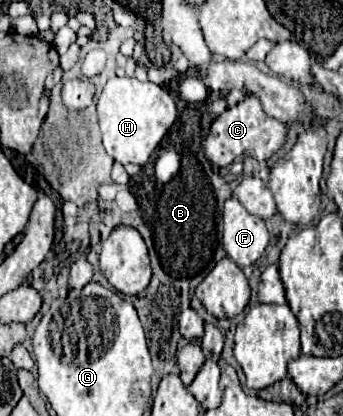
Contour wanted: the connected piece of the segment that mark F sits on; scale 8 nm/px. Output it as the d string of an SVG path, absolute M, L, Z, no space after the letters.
M227 199L223 208L224 229L221 244L239 267L253 265L265 251L269 233L265 221L247 213L247 209L235 199Z

